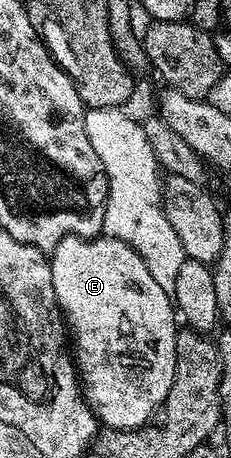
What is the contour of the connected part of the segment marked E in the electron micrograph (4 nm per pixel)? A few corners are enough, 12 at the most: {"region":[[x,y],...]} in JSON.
{"region":[[126,242],[50,253],[78,379],[104,428],[176,381],[178,312]]}

